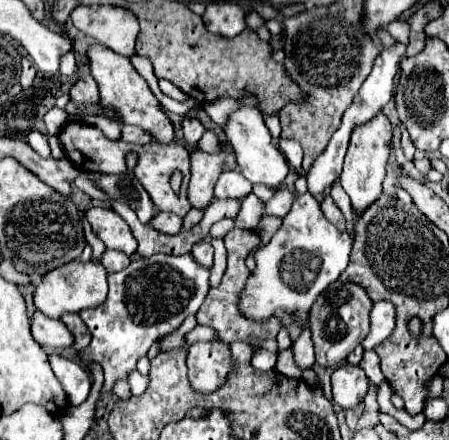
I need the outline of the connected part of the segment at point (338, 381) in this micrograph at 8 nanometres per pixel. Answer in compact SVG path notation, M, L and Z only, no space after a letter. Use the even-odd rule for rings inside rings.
M342 364L332 372L332 394L334 400L344 410L358 406L364 400L366 390L368 390L368 380L360 366Z

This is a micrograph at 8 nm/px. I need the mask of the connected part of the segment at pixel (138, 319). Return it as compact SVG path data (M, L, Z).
M154 254L150 258L134 258L128 268L108 274L110 292L106 302L94 310L80 312L92 334L92 342L80 358L84 364L92 360L102 364L102 392L110 392L116 380L126 378L126 372L136 368L138 358L146 356L158 336L174 332L186 316L198 312L208 294L208 276L208 268L198 264L192 254Z

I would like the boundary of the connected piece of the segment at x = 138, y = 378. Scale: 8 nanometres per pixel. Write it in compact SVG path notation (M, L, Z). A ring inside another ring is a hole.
M134 370L134 372L128 374L128 384L130 384L130 388L132 388L132 394L134 394L134 396L140 396L140 394L146 390L148 376L142 376L138 370Z

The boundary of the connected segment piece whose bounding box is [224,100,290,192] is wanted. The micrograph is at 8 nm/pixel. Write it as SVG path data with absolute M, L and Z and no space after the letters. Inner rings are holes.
M242 100L242 108L230 116L228 124L224 126L224 132L226 132L226 142L232 146L236 158L238 158L238 168L240 168L242 176L250 184L264 184L276 192L280 188L280 184L284 182L290 168L288 168L286 158L282 156L282 152L272 144L272 136L266 128L258 108L254 108L254 104L250 104L250 100Z

